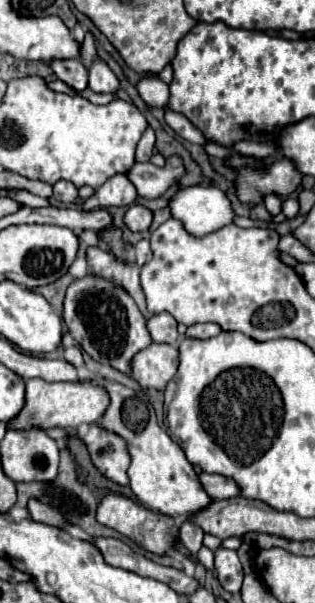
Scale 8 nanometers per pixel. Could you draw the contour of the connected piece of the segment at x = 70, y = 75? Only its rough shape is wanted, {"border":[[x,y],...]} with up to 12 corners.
{"border":[[76,59],[52,61],[60,81],[86,89],[88,71]]}

